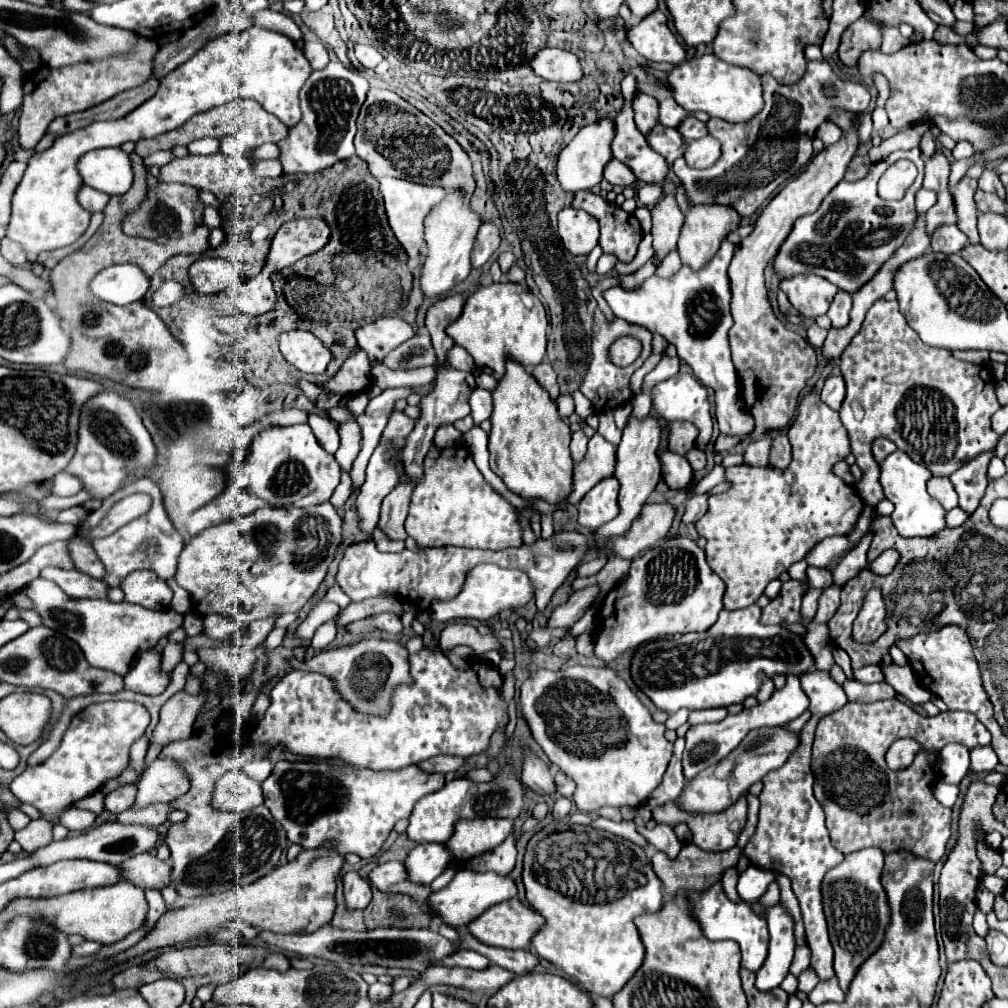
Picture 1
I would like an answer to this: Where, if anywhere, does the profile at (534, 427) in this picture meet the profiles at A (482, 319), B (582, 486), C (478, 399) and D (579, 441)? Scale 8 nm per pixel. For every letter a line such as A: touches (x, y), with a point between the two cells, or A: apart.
A: touches (517, 361)
B: touches (571, 482)
C: touches (492, 405)
D: touches (569, 449)

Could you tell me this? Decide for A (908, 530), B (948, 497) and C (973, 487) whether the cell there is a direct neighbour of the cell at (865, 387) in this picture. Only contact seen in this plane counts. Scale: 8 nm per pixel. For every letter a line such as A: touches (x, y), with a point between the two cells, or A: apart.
A: touches (914, 460)
B: touches (940, 476)
C: touches (970, 461)

